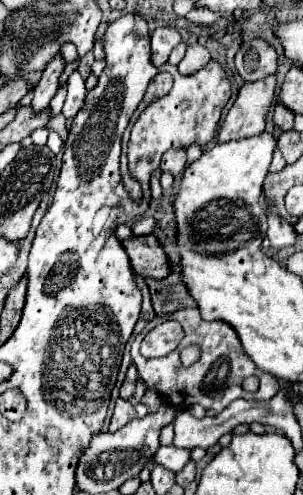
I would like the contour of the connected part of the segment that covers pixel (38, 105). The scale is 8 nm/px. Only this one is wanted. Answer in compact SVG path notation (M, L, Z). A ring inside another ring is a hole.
M56 57L46 69L44 69L44 75L40 79L40 85L36 85L34 89L34 99L32 99L32 111L34 113L40 113L48 107L50 99L56 95L56 89L58 89L58 77L64 69L66 61L62 57Z

